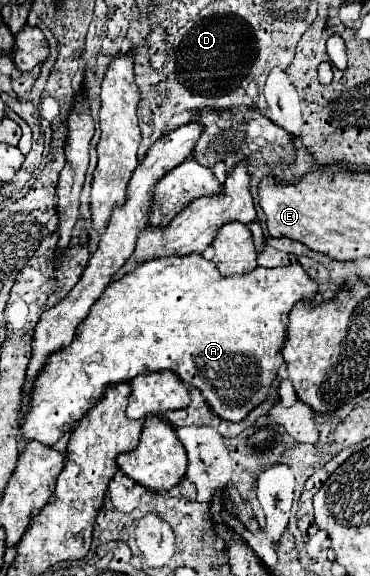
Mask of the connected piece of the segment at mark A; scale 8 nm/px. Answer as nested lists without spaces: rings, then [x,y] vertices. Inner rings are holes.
[[[201,254],[143,262],[123,278],[111,282],[91,306],[89,316],[77,326],[75,340],[47,358],[29,394],[27,414],[21,422],[21,438],[25,442],[37,440],[43,446],[53,446],[101,400],[107,384],[129,382],[139,374],[161,370],[173,370],[183,382],[201,390],[219,418],[241,422],[269,398],[269,388],[277,378],[277,348],[285,342],[291,308],[303,298],[311,300],[315,294],[317,284],[297,264],[255,268],[243,276],[221,276],[217,266]]]

